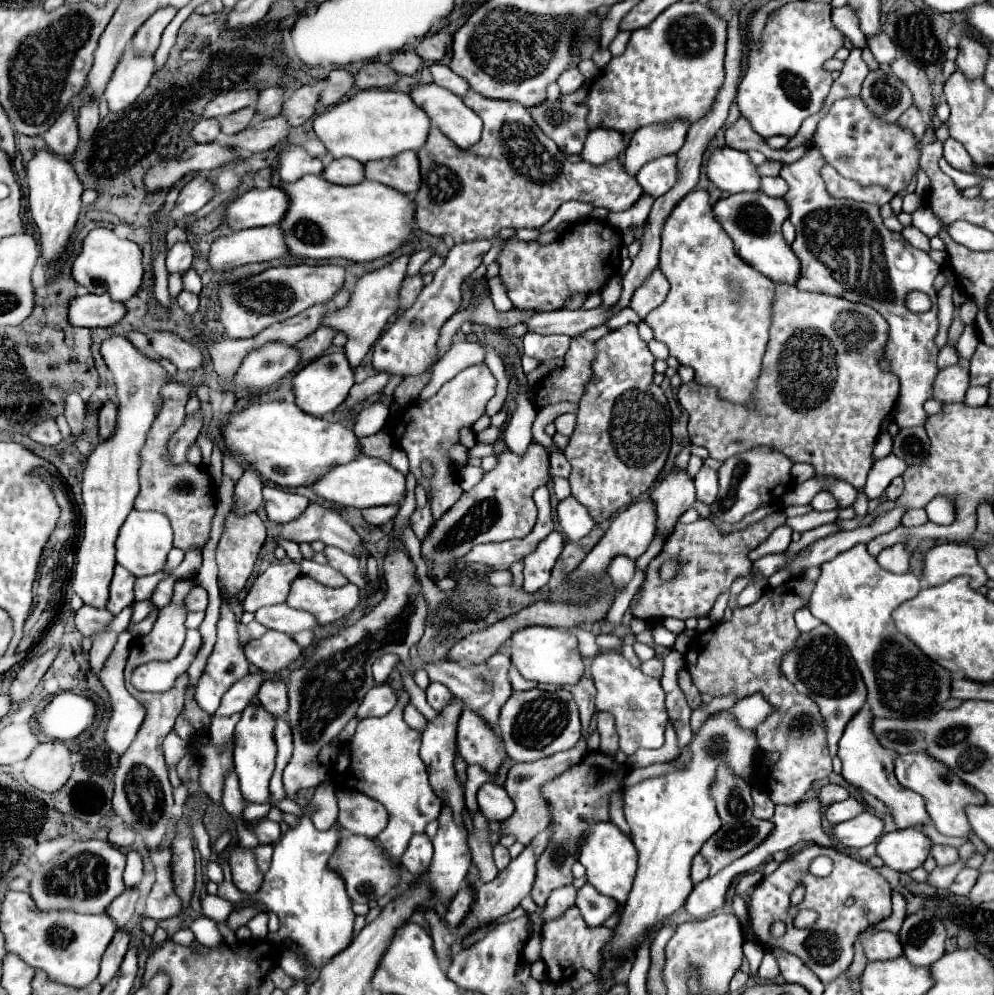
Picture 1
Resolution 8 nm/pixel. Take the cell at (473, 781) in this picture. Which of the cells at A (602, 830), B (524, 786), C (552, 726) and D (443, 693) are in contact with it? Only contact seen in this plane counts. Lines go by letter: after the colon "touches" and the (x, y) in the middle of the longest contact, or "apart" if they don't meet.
A: apart
B: apart
C: apart
D: apart

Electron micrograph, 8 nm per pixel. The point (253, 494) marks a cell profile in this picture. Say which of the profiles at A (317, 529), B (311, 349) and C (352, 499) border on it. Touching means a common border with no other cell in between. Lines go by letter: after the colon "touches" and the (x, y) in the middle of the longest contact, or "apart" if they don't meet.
A: apart
B: apart
C: apart

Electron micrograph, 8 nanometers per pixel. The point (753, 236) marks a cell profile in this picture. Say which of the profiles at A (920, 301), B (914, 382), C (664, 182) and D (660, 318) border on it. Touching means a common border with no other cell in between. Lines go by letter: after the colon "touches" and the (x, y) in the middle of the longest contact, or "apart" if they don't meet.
A: apart
B: touches (799, 262)
C: apart
D: touches (735, 250)

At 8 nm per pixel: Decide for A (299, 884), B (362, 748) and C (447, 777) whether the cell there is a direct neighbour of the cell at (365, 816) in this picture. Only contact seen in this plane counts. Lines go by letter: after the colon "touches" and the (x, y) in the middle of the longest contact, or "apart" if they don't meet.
A: touches (342, 827)
B: touches (376, 800)
C: apart

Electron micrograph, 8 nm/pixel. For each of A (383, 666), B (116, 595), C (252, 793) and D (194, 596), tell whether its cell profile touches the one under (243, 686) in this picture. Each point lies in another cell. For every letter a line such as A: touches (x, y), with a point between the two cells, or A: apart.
A: apart
B: apart
C: touches (249, 704)
D: apart

